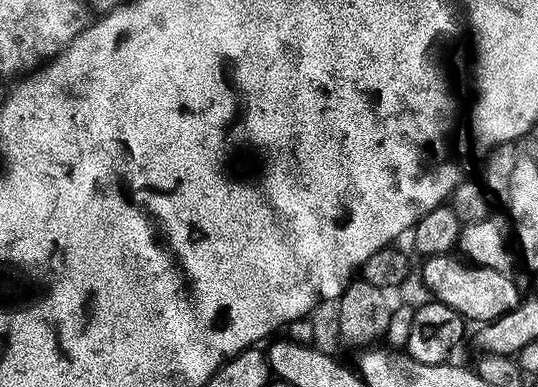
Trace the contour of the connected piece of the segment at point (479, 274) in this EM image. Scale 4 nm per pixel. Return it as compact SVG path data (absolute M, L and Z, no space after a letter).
M455 255L430 256L423 261L420 276L424 284L433 292L437 301L452 307L465 321L491 322L502 318L502 314L513 312L522 299L522 291L507 272L479 268L476 264L455 260Z

